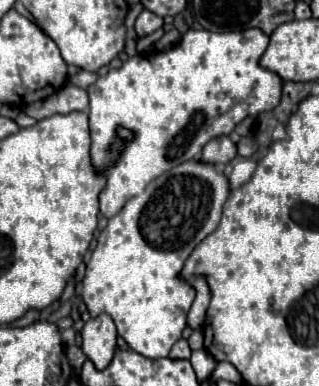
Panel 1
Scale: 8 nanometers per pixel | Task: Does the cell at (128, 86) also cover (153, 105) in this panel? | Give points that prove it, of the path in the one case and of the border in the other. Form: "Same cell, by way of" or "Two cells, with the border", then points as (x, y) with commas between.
Same cell, by way of (139, 106)

